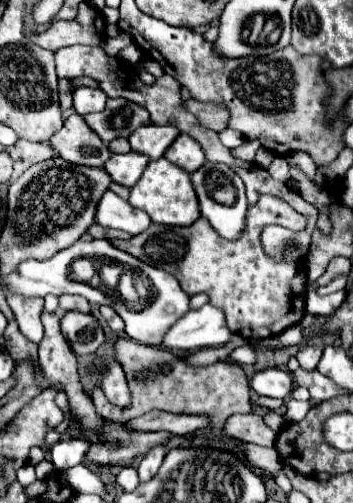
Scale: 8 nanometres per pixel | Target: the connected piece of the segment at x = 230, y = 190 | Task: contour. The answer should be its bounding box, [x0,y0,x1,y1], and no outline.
[192,163,248,239]

